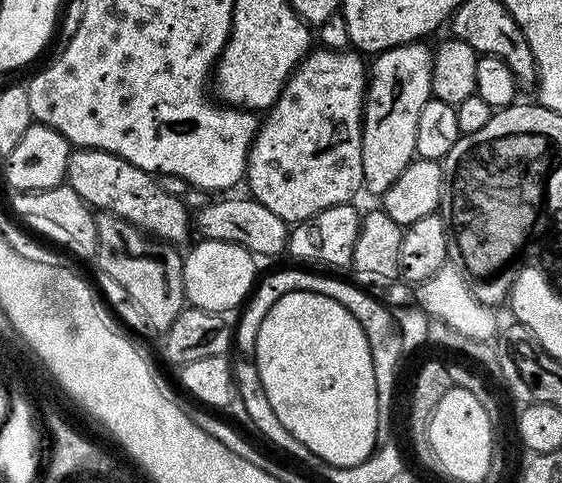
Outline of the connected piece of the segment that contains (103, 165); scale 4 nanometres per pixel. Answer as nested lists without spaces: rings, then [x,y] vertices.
[[[73,148],[69,153],[65,179],[69,188],[75,190],[90,208],[123,218],[150,237],[181,246],[189,236],[189,228],[191,232],[191,212],[184,199],[167,194],[150,173],[115,154]]]

